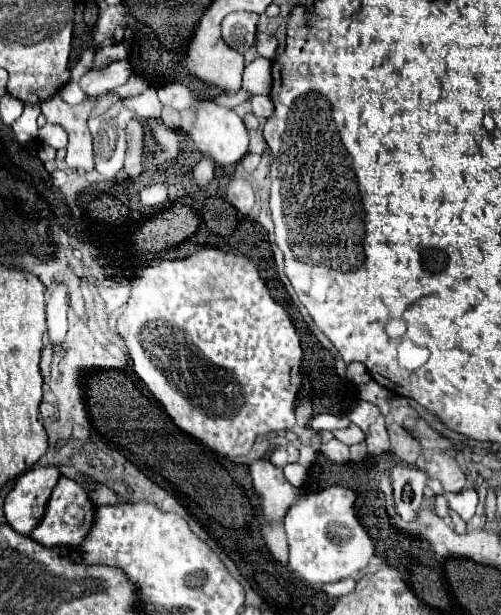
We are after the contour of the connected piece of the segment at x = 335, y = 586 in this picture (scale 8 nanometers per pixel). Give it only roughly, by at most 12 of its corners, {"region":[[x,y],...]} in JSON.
{"region":[[344,578],[322,586],[334,598],[346,596],[356,586],[354,578]]}

